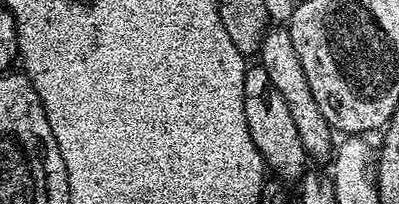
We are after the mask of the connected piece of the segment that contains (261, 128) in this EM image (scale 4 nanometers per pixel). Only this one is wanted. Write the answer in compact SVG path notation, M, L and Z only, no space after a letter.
M259 64L249 65L244 72L244 111L246 124L250 128L250 140L254 140L254 148L258 148L258 152L264 157L265 167L271 173L273 170L277 174L273 175L285 183L295 183L303 178L306 155L298 136L298 127L294 125L294 116L290 116L290 108L287 107L286 100L282 100L282 92L278 92L278 88L270 84L266 68Z

